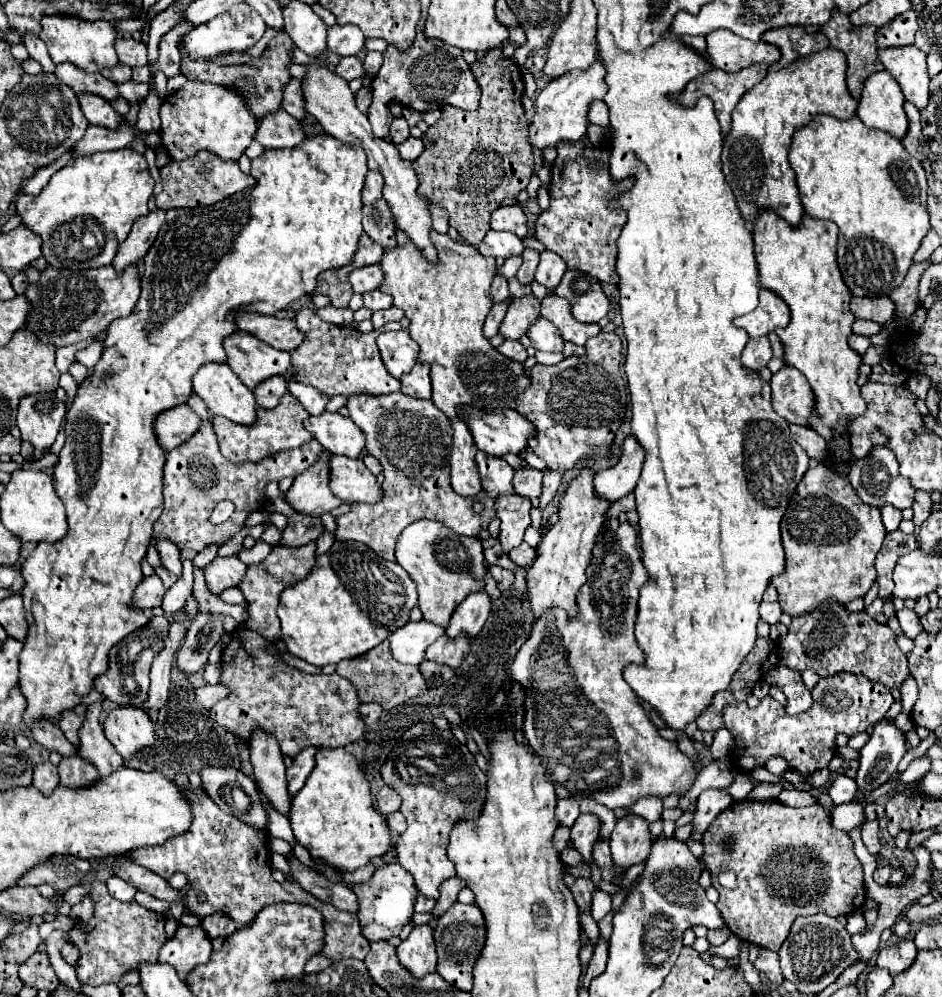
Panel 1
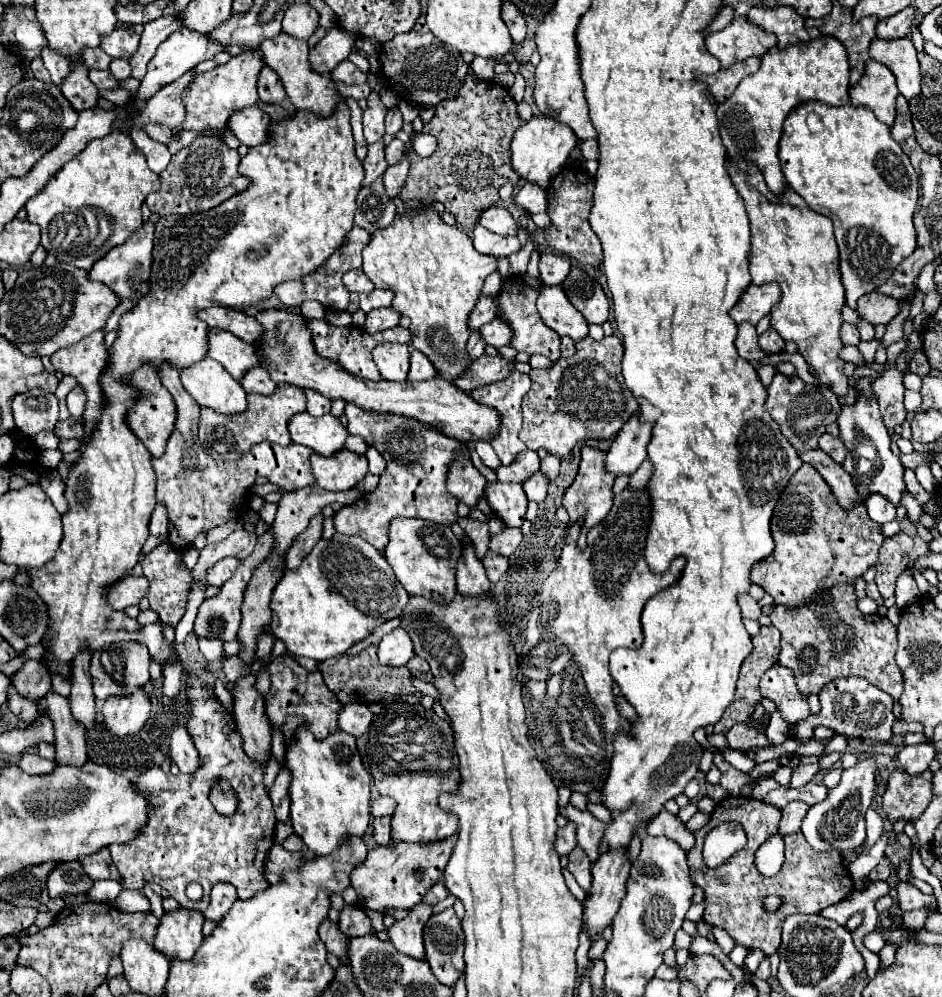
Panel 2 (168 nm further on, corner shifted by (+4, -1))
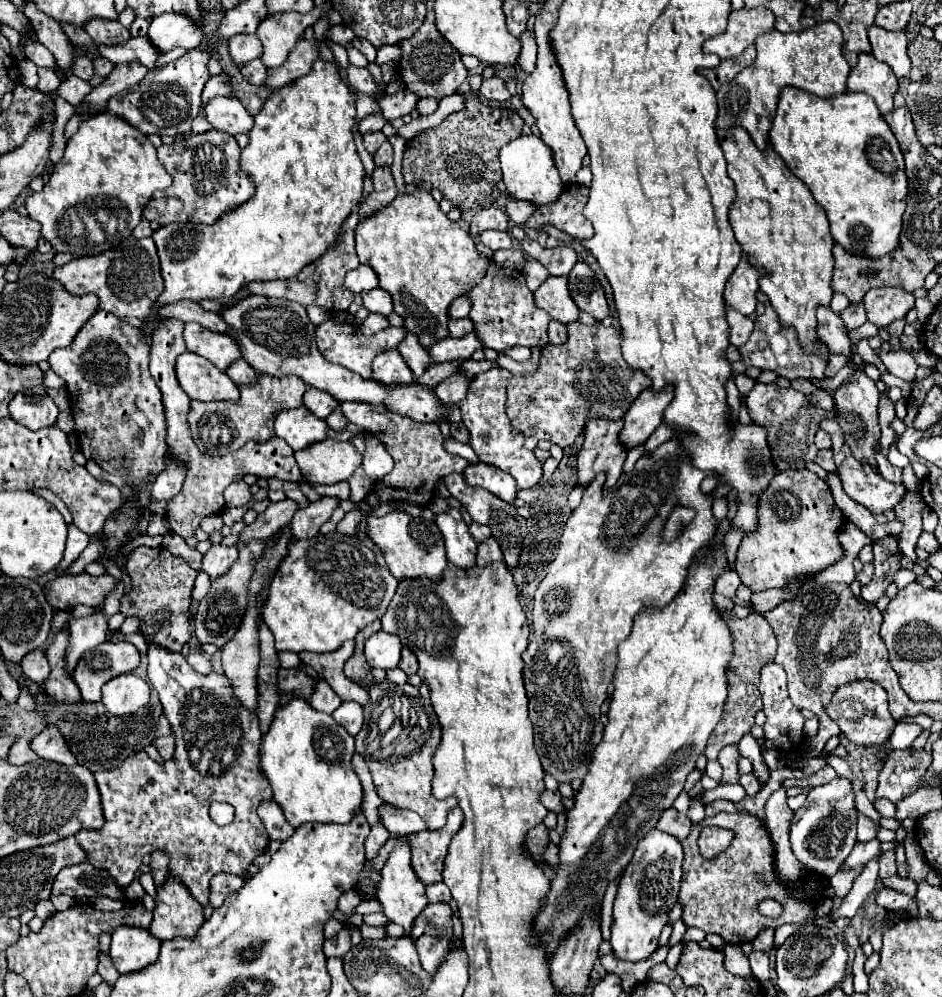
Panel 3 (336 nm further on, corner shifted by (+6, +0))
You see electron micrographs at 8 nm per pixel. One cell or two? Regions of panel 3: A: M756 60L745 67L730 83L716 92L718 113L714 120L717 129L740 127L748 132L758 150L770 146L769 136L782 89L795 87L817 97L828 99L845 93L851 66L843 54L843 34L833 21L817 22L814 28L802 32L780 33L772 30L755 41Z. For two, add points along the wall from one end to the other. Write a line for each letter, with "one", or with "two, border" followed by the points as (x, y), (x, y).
A: one

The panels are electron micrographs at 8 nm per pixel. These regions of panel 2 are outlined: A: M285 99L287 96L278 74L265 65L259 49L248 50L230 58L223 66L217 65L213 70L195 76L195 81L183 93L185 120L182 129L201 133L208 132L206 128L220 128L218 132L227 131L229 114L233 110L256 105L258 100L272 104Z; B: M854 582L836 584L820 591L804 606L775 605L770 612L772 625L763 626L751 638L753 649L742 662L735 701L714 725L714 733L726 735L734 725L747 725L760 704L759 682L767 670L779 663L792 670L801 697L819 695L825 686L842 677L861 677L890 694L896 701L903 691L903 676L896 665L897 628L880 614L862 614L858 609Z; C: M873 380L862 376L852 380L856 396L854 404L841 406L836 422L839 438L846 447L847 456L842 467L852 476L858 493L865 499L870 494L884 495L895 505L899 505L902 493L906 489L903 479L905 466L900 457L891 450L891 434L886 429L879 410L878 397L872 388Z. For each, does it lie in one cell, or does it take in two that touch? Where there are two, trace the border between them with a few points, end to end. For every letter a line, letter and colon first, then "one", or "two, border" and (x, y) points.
A: two, border (264, 64), (257, 73), (256, 79), (256, 92), (259, 99)
B: two, border (772, 624), (780, 636), (779, 662)
C: one

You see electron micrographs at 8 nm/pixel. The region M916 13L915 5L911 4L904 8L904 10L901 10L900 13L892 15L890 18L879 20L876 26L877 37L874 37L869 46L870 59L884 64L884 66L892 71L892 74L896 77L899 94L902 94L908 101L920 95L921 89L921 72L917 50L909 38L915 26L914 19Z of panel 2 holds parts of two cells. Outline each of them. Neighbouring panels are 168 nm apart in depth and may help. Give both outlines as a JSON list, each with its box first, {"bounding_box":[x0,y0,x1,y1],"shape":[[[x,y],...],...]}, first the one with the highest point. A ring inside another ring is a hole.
[{"bounding_box":[876,5,917,39],"shape":[[[908,5],[900,13],[892,15],[890,18],[879,20],[876,26],[876,35],[882,39],[896,39],[909,37],[915,26],[915,16],[917,10],[915,5]]]},{"bounding_box":[869,37,921,100],"shape":[[[874,37],[869,46],[871,60],[884,64],[896,77],[899,94],[906,100],[920,95],[921,72],[917,50],[909,37],[892,40]]]}]

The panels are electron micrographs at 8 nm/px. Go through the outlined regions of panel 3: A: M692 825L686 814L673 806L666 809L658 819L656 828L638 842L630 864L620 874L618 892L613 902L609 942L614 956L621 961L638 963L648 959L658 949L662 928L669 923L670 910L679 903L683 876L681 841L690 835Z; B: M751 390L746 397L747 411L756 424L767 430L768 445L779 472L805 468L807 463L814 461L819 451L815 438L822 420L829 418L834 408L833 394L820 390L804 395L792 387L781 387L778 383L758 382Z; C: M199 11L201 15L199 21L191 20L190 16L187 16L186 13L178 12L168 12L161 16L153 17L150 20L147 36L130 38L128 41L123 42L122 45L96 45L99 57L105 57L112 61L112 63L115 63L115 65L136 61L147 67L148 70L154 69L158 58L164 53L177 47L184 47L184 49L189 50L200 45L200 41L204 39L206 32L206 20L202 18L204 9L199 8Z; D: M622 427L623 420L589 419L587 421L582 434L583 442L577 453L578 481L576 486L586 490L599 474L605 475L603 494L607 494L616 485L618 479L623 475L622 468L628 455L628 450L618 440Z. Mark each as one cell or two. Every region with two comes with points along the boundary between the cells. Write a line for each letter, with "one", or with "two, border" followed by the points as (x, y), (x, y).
A: two, border (655, 828), (668, 832), (680, 842)
B: one
C: two, border (147, 36), (149, 41), (162, 54)
D: one

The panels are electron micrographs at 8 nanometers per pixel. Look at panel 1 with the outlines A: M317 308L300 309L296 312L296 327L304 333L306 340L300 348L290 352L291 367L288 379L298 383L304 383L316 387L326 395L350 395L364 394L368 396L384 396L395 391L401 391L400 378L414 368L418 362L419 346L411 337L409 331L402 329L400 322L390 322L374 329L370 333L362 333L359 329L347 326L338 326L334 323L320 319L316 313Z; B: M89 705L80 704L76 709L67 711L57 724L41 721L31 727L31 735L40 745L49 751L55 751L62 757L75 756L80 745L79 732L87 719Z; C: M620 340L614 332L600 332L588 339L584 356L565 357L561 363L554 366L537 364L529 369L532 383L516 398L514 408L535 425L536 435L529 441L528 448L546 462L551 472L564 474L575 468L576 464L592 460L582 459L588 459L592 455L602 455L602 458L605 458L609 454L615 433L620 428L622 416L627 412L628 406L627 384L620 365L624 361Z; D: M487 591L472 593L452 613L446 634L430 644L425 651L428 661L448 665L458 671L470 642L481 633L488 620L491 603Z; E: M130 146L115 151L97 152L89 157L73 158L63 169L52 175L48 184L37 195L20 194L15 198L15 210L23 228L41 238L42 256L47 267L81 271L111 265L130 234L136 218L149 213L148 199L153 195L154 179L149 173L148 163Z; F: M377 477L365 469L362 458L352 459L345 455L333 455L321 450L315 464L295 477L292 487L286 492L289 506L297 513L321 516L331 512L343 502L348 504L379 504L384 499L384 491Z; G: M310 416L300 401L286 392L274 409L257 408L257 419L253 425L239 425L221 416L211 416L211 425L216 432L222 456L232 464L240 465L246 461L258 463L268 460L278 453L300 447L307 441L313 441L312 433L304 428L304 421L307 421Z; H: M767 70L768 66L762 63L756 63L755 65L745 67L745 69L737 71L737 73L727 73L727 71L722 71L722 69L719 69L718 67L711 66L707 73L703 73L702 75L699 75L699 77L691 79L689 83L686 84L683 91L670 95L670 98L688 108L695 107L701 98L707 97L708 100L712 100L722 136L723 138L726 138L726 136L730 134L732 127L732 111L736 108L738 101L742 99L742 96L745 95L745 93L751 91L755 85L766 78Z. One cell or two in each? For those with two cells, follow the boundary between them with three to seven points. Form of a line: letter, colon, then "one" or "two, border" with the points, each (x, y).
A: two, border (401, 329), (384, 331), (376, 338), (381, 361), (398, 380)
B: two, border (57, 723), (64, 736), (76, 747)
C: one
D: two, border (444, 634), (454, 639), (464, 633), (471, 639)
E: one
F: two, border (332, 454), (329, 458), (329, 488), (334, 495), (343, 501)
G: one
H: one

